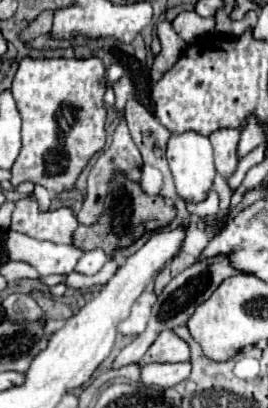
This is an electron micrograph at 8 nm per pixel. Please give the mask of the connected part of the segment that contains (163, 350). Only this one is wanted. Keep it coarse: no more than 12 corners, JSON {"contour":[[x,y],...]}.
{"contour":[[163,330],[143,356],[151,362],[187,362],[189,346]]}

